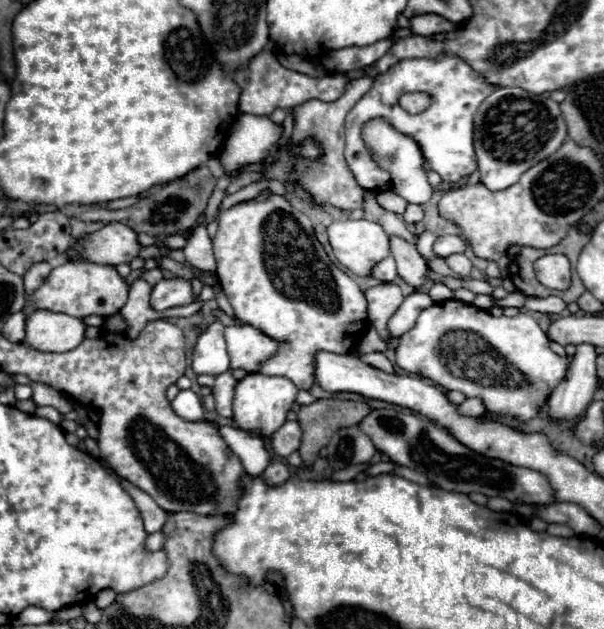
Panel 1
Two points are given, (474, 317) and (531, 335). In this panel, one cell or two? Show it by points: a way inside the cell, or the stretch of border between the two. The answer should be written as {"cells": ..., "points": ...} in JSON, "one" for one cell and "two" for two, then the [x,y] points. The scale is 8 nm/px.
{"cells":"one","points":[[530,336]]}

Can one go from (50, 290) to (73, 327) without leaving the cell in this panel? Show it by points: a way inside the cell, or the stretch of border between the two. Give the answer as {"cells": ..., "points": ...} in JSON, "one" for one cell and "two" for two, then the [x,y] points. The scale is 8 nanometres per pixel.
{"cells":"two","points":[[26,318],[36,312],[37,309],[44,309],[50,312],[69,314],[70,316],[82,319]]}

